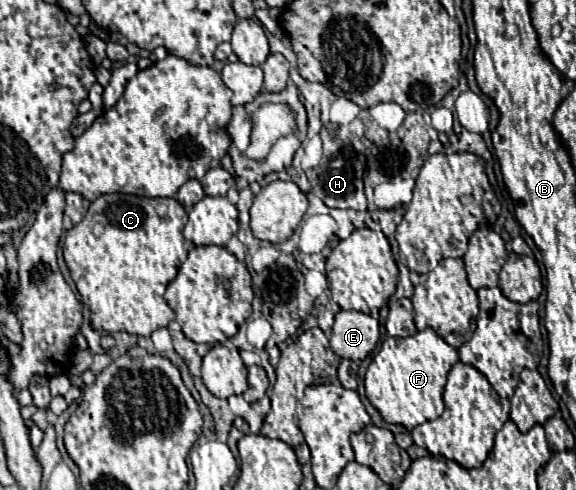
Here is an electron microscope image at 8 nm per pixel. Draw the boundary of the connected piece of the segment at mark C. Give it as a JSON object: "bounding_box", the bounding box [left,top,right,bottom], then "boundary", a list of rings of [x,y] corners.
{"bounding_box":[64,194,192,336],"boundary":[[[104,194],[96,198],[80,224],[68,230],[64,240],[64,260],[84,302],[92,310],[92,328],[106,332],[128,332],[150,336],[154,330],[174,320],[174,310],[164,300],[166,286],[176,278],[180,264],[186,260],[192,242],[182,236],[188,214],[176,198],[142,198],[132,194]]]}

